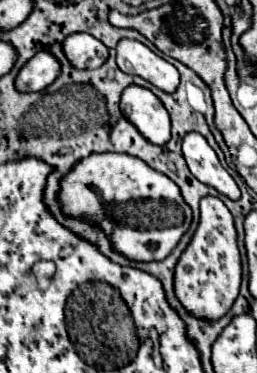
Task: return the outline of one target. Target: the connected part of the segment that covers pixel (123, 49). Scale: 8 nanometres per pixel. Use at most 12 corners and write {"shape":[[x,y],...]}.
{"shape":[[122,38],[116,62],[164,92],[174,92],[180,72],[146,44]]}

